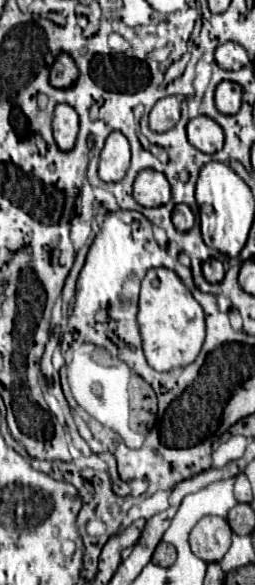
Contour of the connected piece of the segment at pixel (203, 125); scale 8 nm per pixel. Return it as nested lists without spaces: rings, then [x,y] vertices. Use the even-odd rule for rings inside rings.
[[[195,117],[187,125],[187,137],[203,153],[217,153],[223,147],[223,129],[209,117]]]

